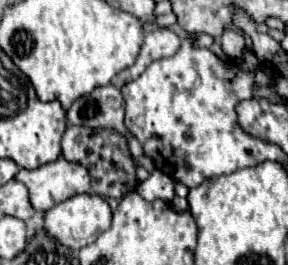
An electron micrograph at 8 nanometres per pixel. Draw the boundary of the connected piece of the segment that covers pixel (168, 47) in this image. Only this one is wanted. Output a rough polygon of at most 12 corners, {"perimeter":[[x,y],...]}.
{"perimeter":[[169,28],[145,34],[135,64],[113,80],[139,78],[151,62],[175,56],[181,38]]}

